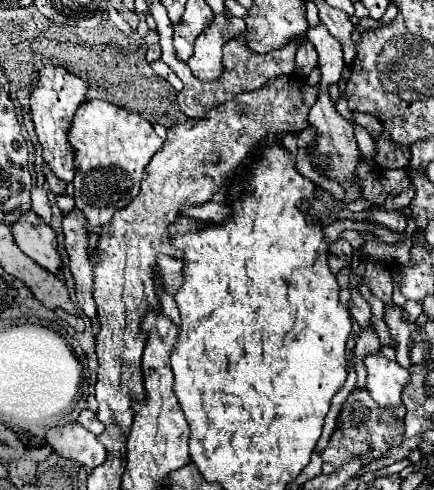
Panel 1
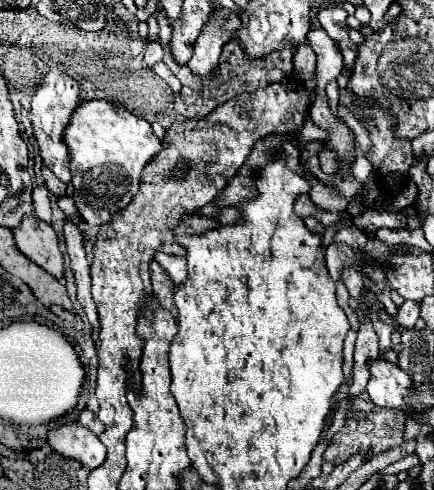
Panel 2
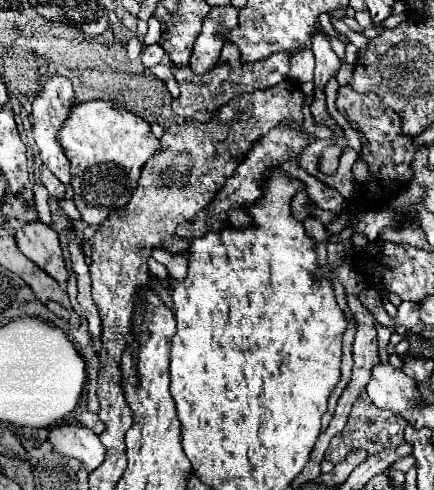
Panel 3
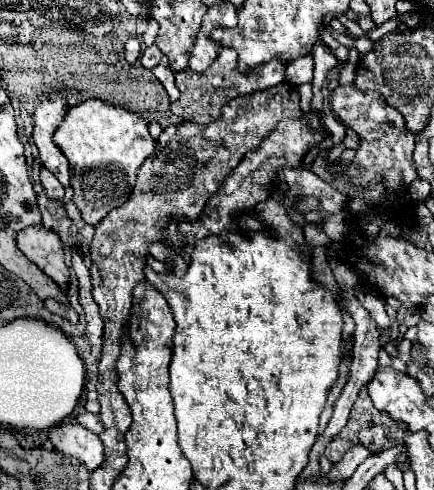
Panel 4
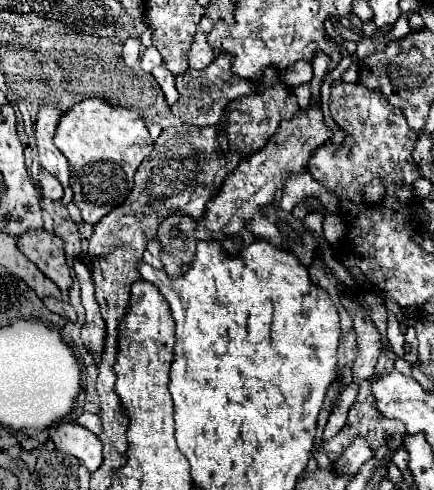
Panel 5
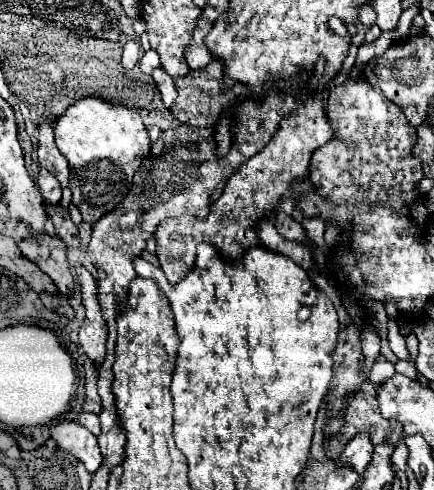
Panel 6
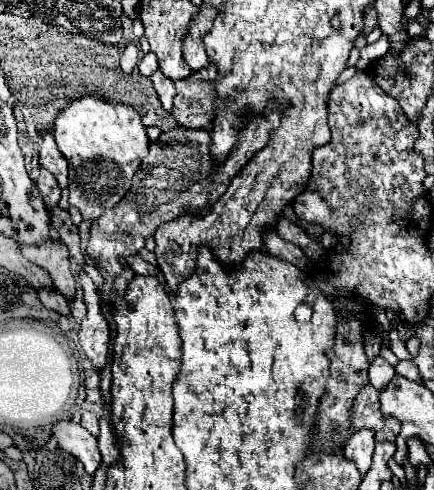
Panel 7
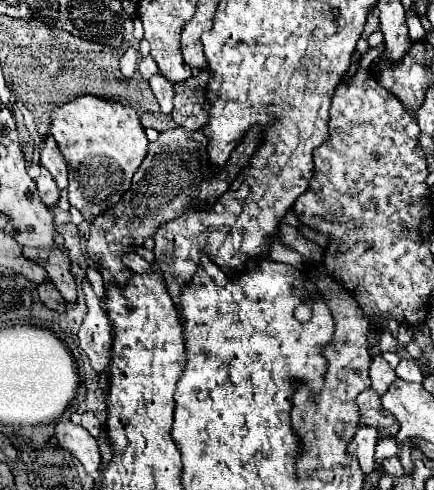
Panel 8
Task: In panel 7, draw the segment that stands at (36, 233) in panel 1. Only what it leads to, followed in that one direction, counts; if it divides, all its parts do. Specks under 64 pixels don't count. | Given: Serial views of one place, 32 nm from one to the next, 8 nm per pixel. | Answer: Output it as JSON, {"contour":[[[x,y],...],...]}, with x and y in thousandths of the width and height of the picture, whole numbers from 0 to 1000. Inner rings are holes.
{"contour":[[[111,490],[111,498],[88,498],[88,502],[65,502],[65,498],[51,498],[51,518],[88,539],[92,547],[101,547],[129,592],[152,604],[152,608],[171,608],[171,596],[175,596],[175,571],[161,555],[161,535],[157,535],[157,510],[152,510],[152,498],[138,494],[138,490]]]}

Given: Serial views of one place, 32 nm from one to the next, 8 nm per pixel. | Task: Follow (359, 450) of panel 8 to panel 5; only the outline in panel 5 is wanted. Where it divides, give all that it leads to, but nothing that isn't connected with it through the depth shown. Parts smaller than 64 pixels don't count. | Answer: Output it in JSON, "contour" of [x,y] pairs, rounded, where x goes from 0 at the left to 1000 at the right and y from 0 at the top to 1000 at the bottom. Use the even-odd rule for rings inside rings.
{"contour":[[[820,894],[783,931],[783,939],[770,947],[770,967],[820,967],[829,959],[829,951],[857,935],[857,918],[848,914],[848,906],[834,894]]]}

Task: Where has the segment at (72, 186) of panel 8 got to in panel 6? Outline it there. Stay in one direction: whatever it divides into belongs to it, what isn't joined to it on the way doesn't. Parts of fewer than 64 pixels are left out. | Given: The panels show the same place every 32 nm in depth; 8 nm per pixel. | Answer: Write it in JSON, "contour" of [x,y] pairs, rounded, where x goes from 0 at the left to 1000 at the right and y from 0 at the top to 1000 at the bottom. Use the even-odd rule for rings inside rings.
{"contour":[[[189,200],[166,212],[129,245],[124,286],[161,331],[166,416],[203,457],[217,457],[286,408],[300,392],[309,351],[350,302],[350,286],[323,233],[304,220],[240,208],[235,200]]]}

